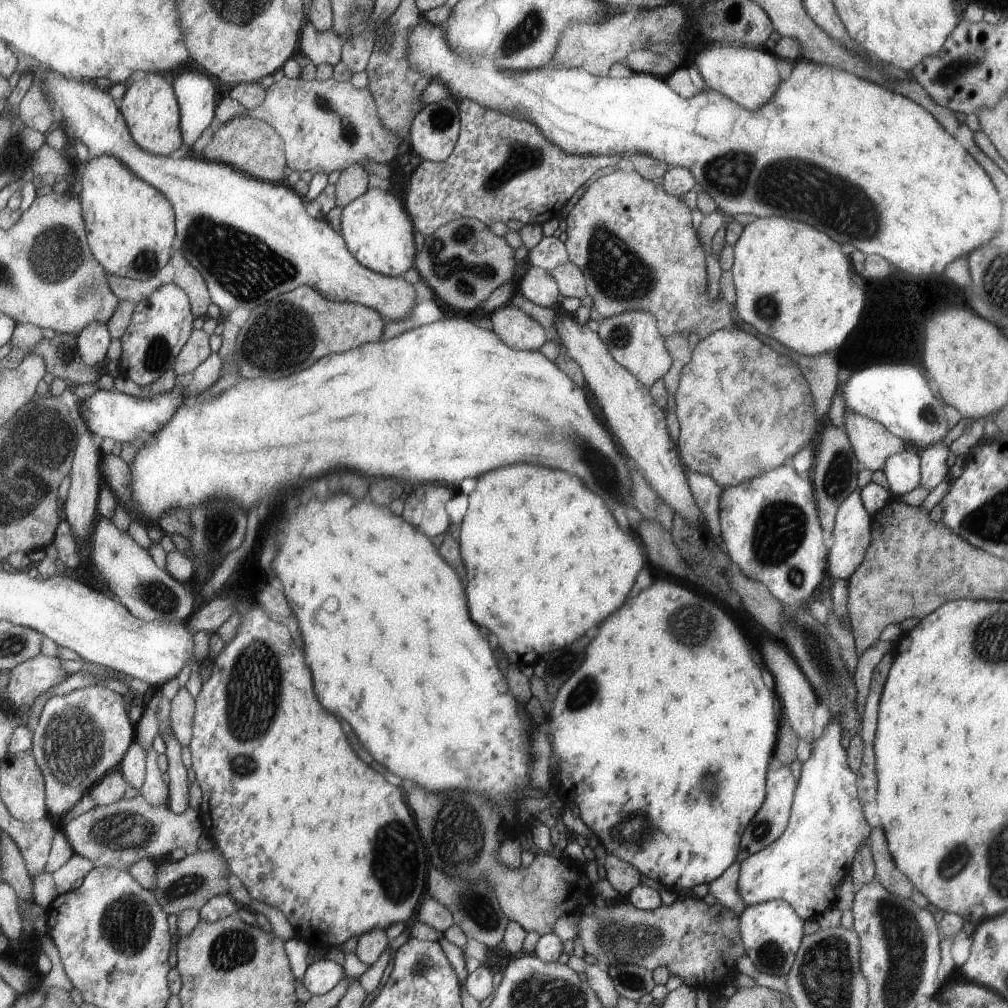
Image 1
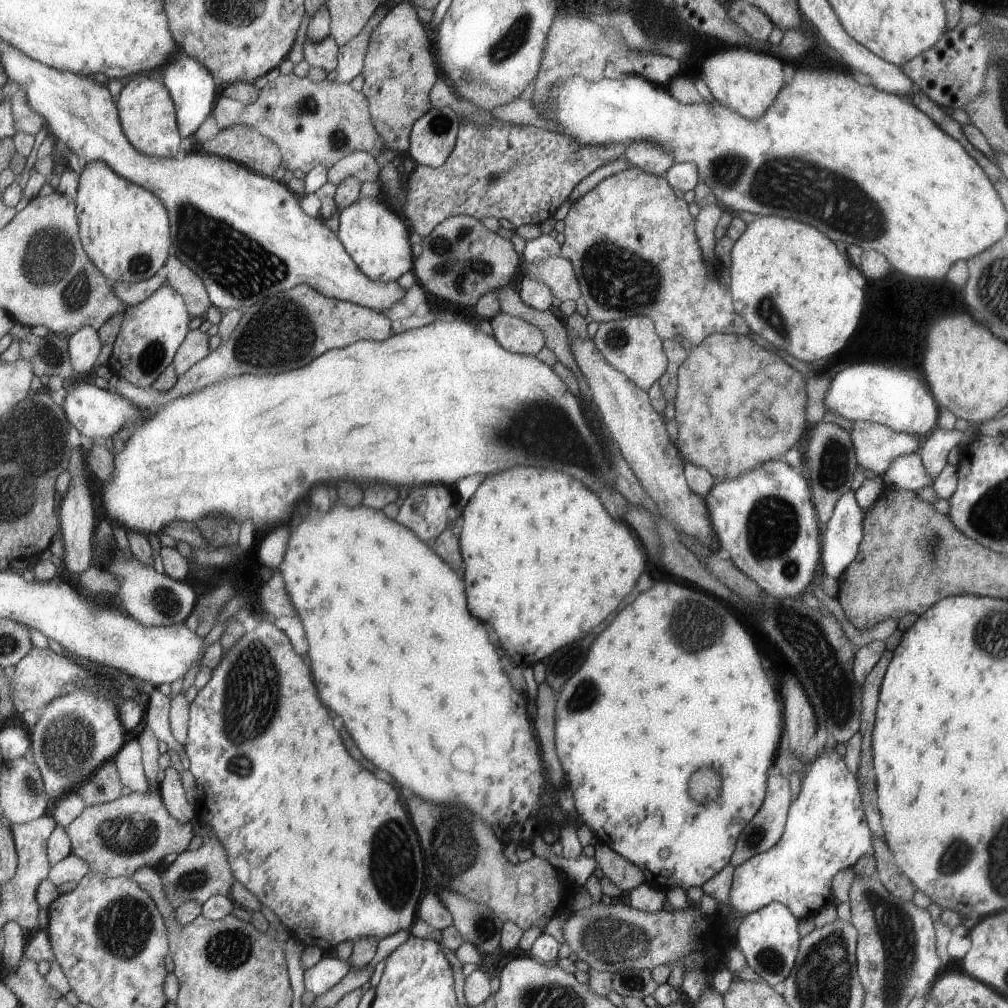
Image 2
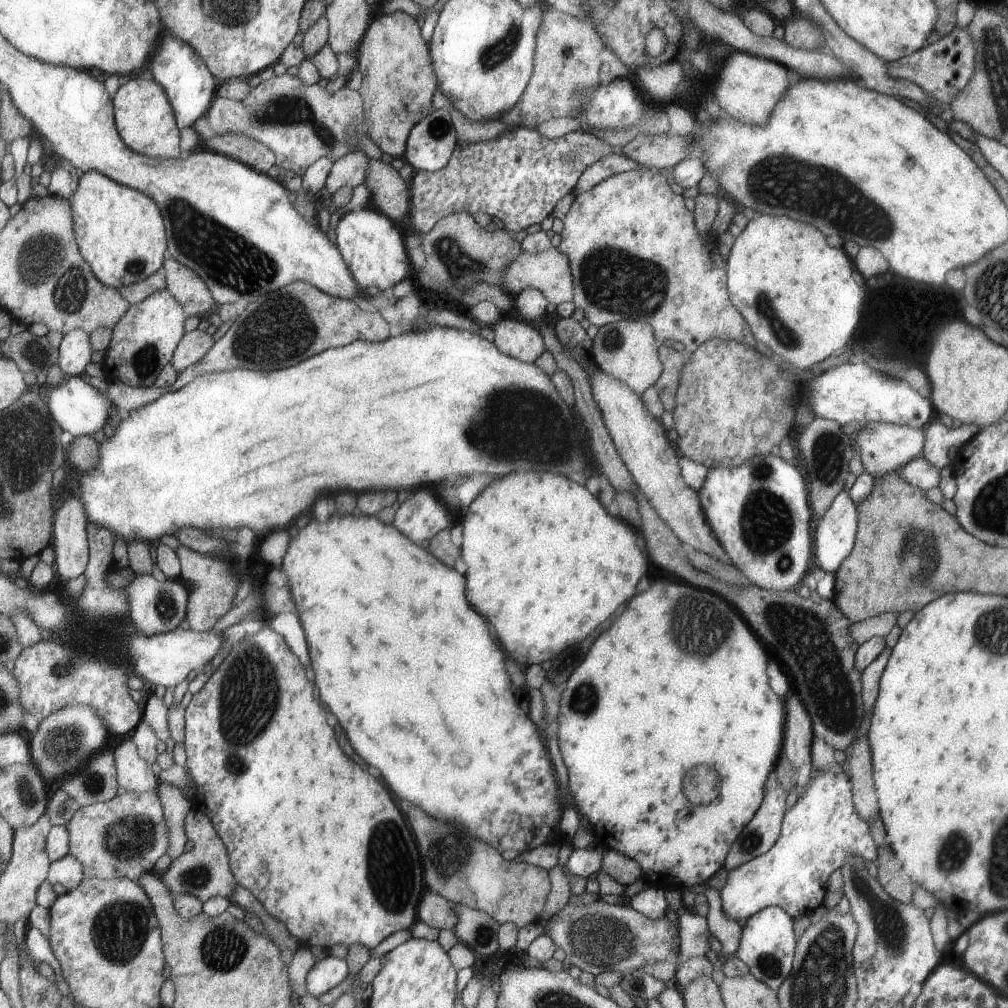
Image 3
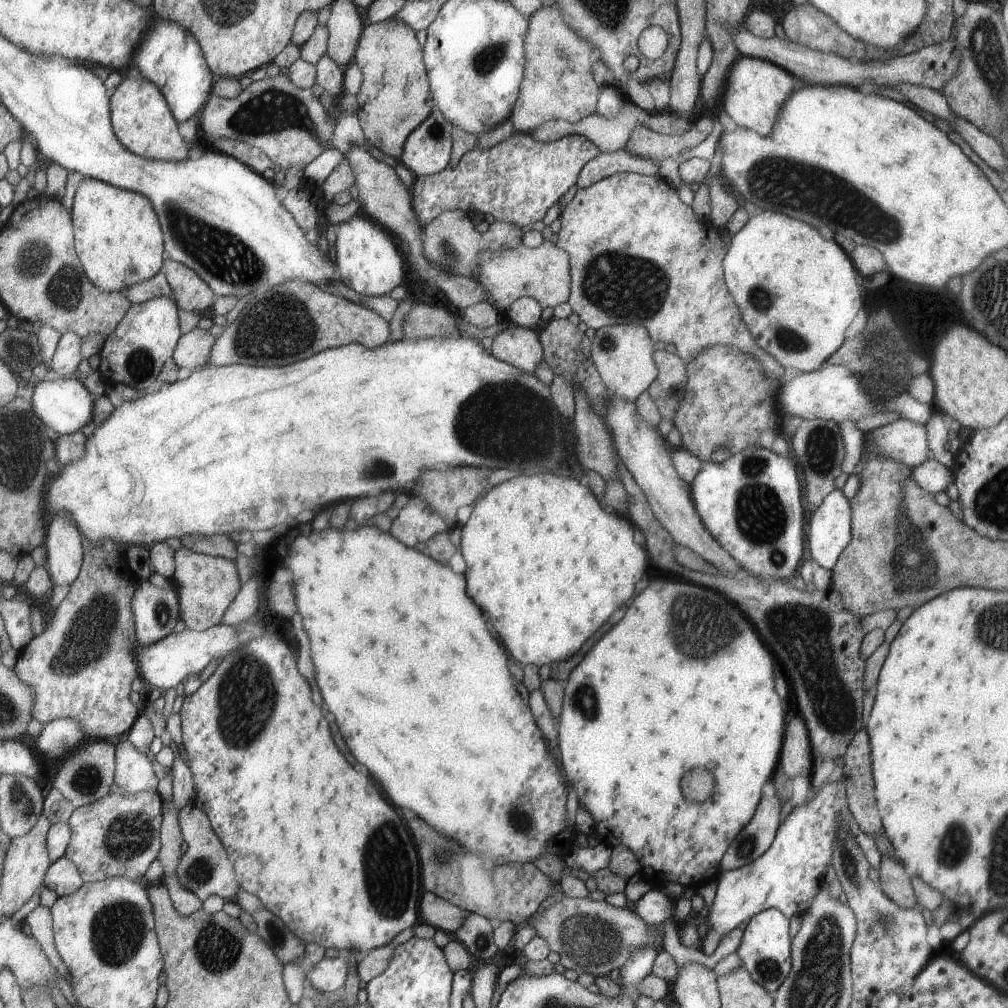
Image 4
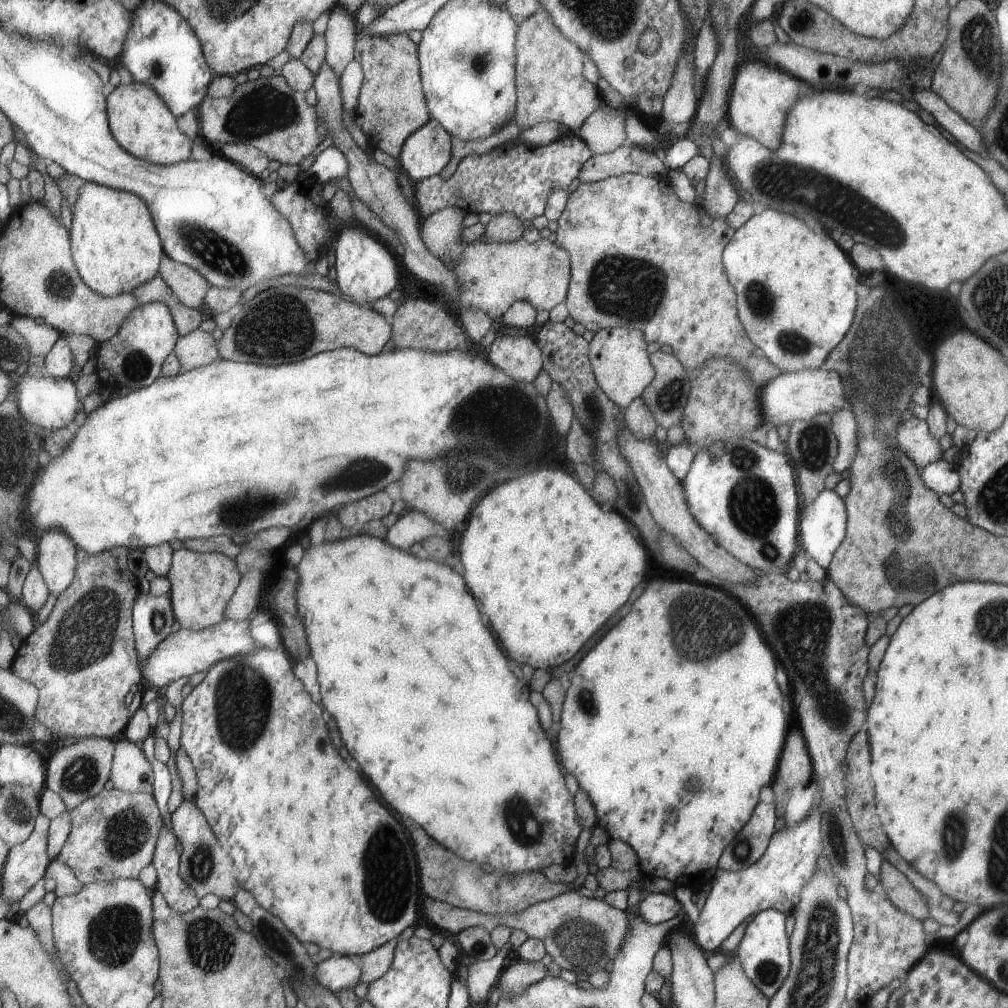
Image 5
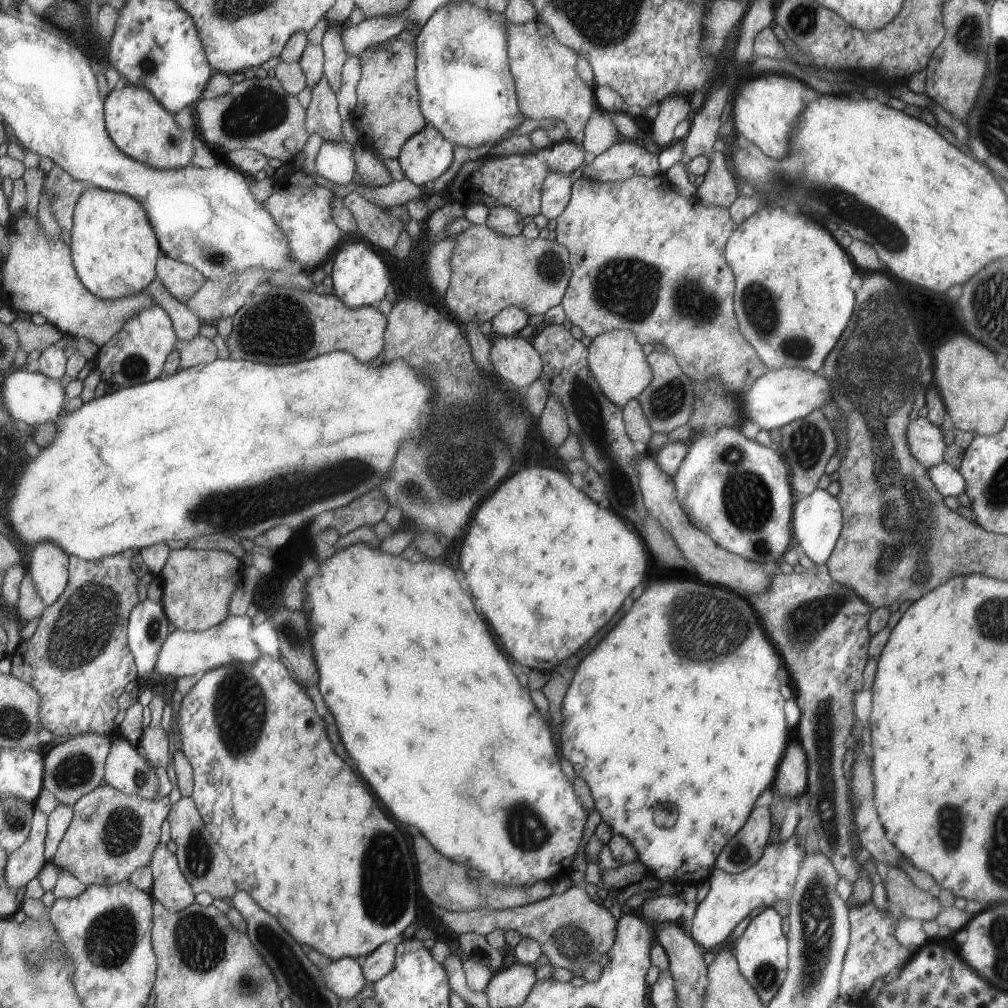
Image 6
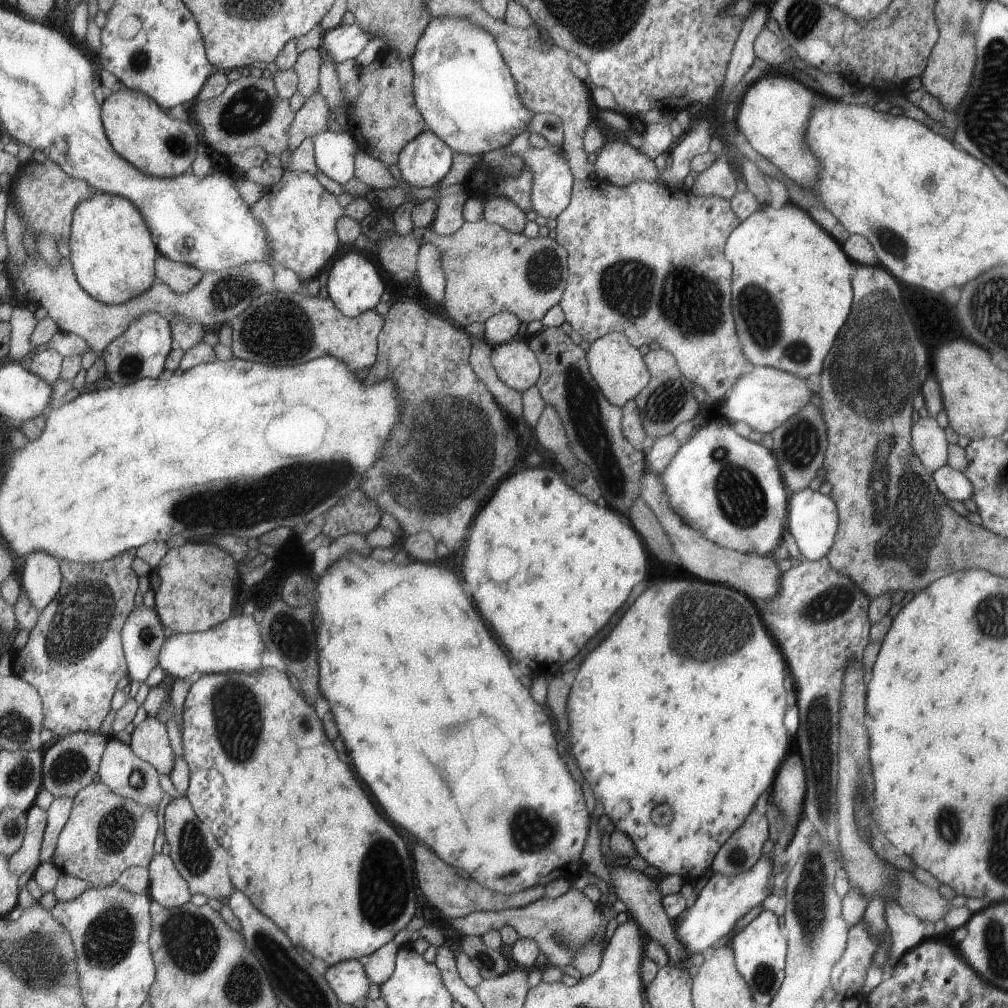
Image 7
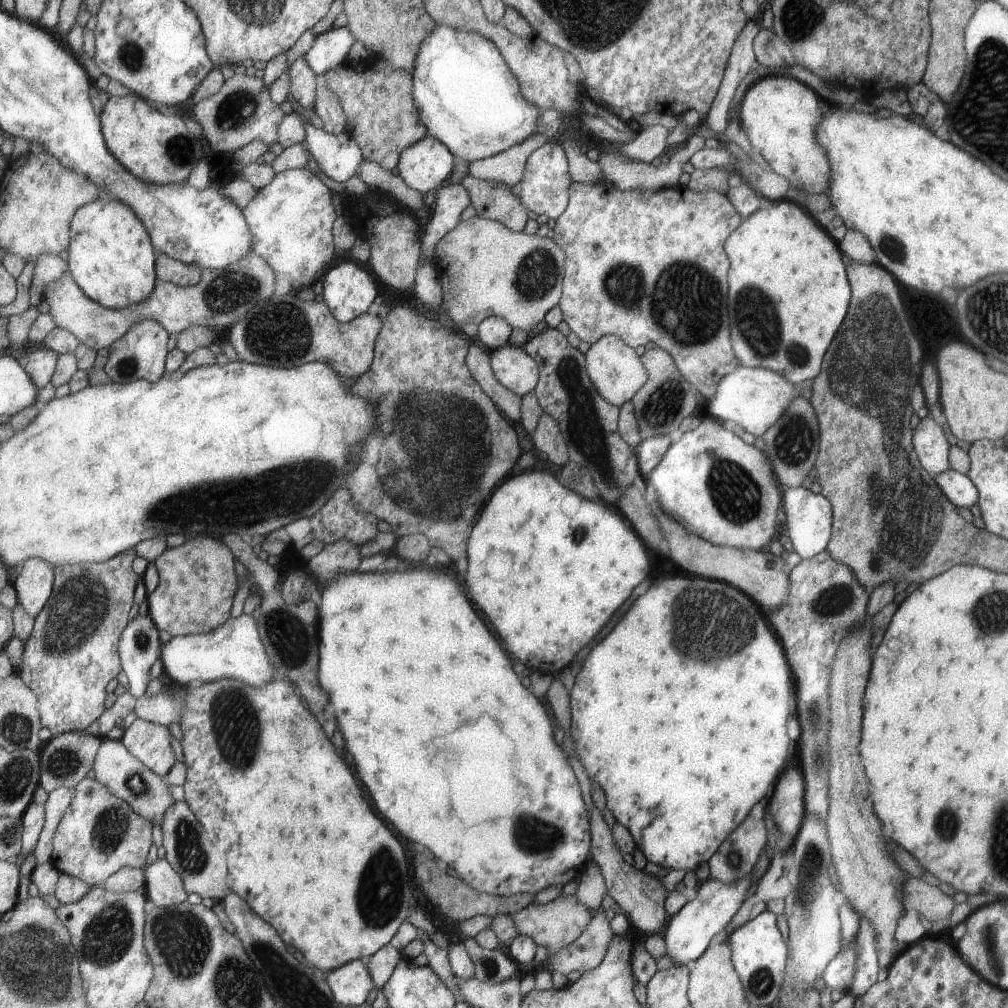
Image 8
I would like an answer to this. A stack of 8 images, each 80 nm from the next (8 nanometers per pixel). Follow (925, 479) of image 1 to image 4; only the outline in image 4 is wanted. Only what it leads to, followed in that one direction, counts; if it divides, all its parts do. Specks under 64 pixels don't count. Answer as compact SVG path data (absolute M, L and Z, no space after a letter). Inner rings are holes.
M938 409L935 415L932 415L930 420L927 420L926 440L929 442L930 458L951 470L954 450L947 451L943 446L945 446L945 442L953 442L955 444L954 434L948 429L948 419Z

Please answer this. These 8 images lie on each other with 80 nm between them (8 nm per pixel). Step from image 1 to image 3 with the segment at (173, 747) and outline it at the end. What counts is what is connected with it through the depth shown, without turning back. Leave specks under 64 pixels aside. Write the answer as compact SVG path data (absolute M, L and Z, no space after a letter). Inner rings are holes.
M169 782L160 783L158 792L166 812L166 820L170 828L170 850L168 853L174 860L185 852L187 839L192 836L187 832L186 818L194 807L192 799L185 798L181 788Z

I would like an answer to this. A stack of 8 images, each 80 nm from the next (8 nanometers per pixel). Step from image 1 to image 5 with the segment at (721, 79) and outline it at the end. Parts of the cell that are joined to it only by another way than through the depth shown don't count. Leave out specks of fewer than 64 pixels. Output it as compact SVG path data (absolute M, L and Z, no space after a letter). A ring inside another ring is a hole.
M752 61L738 66L726 110L730 127L739 135L751 136L765 148L777 150L781 146L781 134L783 134L787 112L795 106L797 100L813 94L809 87L805 82L785 74L784 71L768 63Z

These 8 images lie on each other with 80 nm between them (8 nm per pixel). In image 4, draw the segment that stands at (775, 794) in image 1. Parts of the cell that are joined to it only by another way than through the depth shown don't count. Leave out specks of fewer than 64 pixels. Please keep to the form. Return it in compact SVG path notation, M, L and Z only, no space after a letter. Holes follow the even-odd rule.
M777 795L763 798L753 819L738 833L738 837L722 857L719 864L721 871L745 867L770 849L770 845L774 843L775 830L780 826L779 806L781 802Z

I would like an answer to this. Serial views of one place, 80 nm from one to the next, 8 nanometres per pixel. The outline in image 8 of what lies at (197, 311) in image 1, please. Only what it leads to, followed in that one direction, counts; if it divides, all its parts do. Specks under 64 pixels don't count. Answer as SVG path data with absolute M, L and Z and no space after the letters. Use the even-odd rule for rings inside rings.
M162 252L158 256L156 273L159 281L183 287L197 286L202 280L202 269L197 264L175 260Z

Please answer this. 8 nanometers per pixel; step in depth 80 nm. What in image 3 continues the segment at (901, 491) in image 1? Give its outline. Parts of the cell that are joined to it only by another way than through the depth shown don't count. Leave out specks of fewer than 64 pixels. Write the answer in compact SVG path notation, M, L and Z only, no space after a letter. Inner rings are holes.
M915 457L894 470L907 484L920 488L925 492L937 486L939 478L945 472L935 468L923 457Z

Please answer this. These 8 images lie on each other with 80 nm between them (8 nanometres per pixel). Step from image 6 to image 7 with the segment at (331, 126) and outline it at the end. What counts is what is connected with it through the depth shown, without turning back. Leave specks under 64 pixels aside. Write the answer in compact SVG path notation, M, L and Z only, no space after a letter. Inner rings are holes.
M315 92L309 100L296 112L293 124L289 126L289 150L298 148L307 138L327 131L327 120L329 120L329 108L323 104L323 96Z

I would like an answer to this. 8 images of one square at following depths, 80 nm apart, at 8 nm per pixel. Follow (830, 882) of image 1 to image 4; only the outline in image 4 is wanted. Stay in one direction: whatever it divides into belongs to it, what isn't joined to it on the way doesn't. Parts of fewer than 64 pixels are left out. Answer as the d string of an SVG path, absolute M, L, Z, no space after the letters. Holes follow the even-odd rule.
M834 776L825 786L815 790L813 800L805 802L803 806L791 810L785 816L778 829L778 836L775 836L775 841L768 851L745 867L721 871L715 878L715 894L705 914L707 930L705 937L701 938L701 952L704 955L714 952L719 940L727 932L733 931L743 920L751 919L763 910L777 908L779 912L791 917L803 913L814 899L815 892L818 892L825 866L831 864L833 847L839 835L839 822L847 828L847 832L862 849L870 869L877 871L882 857L874 840L865 836L853 822L847 810L846 786L842 784L839 776Z

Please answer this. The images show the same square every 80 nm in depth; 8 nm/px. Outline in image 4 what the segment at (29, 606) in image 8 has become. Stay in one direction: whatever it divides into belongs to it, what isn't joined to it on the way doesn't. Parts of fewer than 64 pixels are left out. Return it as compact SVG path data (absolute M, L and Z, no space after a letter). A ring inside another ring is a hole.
M67 512L52 516L46 531L44 565L54 586L74 584L83 569L83 552L86 552L83 534Z

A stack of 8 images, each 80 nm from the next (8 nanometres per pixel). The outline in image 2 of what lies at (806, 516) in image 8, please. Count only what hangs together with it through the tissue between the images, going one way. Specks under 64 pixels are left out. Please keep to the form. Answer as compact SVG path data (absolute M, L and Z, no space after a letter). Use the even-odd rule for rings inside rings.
M845 492L837 501L833 515L823 526L823 574L839 578L858 555L862 541L862 521L865 513L855 501L854 492Z

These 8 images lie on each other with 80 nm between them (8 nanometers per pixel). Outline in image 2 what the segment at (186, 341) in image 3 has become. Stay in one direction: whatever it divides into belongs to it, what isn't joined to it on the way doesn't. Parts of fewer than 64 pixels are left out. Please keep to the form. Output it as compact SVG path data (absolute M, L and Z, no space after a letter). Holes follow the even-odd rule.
M191 329L190 335L187 336L185 342L183 342L182 348L179 348L177 355L174 359L176 372L178 375L183 375L188 372L211 354L211 348L209 348L209 334L203 332L203 330Z

